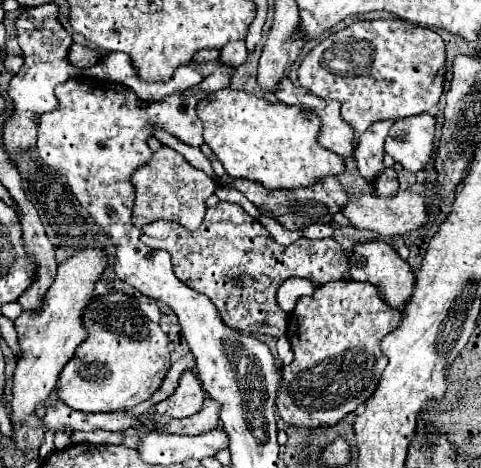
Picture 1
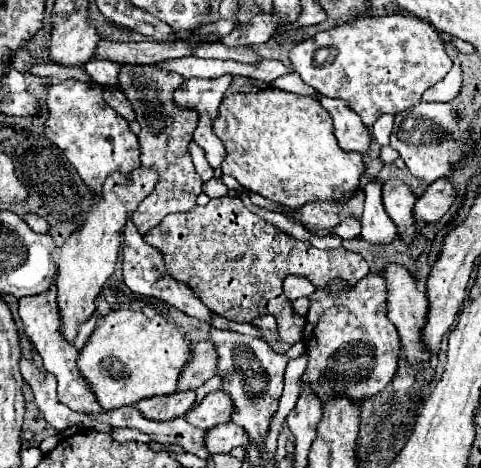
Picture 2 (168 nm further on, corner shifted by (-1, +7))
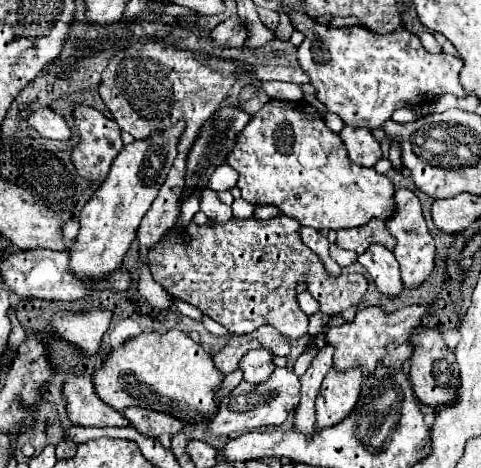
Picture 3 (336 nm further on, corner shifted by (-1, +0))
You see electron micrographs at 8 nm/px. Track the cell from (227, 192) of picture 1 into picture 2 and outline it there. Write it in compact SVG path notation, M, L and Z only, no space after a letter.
M212 178L204 184L204 192L210 196L210 198L220 198L224 194L228 194L228 188L222 184L222 180L218 178Z

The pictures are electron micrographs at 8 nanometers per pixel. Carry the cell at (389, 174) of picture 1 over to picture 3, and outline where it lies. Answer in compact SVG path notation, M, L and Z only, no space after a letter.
M396 189L394 199L396 203L396 215L390 217L386 221L386 227L390 229L390 233L396 237L396 249L394 249L394 257L400 263L400 273L402 273L402 281L406 289L416 289L420 287L428 275L434 269L434 257L436 257L436 249L434 249L434 239L428 233L426 221L422 217L422 209L420 209L420 201L416 197L414 191L410 189Z

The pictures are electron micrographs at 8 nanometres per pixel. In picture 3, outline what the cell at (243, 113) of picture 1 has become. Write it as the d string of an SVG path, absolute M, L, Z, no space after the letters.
M306 101L266 103L262 113L256 113L240 133L236 149L228 157L228 165L240 173L238 189L242 191L242 199L254 205L274 205L284 215L298 219L306 227L352 229L366 225L374 217L386 221L396 211L394 183L374 169L364 169L352 163L340 135L330 131L322 117L312 117Z

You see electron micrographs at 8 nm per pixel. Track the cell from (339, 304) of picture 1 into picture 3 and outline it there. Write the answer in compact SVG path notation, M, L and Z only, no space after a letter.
M410 305L402 307L396 313L386 315L380 307L368 307L358 311L356 319L352 323L330 327L328 329L328 343L334 345L334 367L340 371L346 371L348 367L364 367L364 375L372 375L378 361L384 365L402 365L412 355L412 343L410 335L416 327L424 323L426 315L434 315L432 305Z

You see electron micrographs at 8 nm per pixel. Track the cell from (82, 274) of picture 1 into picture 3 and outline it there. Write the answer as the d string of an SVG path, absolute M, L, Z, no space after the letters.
M174 123L166 131L150 135L150 139L134 141L118 153L118 157L114 159L114 163L110 167L108 177L102 181L98 191L92 195L92 199L84 205L84 209L80 213L80 225L82 227L80 227L80 233L74 241L74 247L70 249L70 269L76 275L86 277L86 279L98 279L98 277L110 275L114 269L118 269L122 265L122 257L130 249L130 243L136 239L136 231L140 227L142 217L146 215L146 211L154 203L162 183L166 181L170 167L178 155L178 139L182 137L182 127L184 127L182 123Z

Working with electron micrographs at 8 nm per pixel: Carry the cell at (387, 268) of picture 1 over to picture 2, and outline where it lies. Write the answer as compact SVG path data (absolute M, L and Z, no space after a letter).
M388 262L384 268L382 268L382 276L386 280L386 288L388 288L388 318L392 320L392 324L398 328L398 334L400 334L400 342L402 342L402 352L406 354L408 362L410 364L416 364L418 360L426 360L428 354L426 354L426 348L420 340L420 330L424 326L424 320L426 320L426 312L428 312L428 300L426 300L426 294L418 290L418 284L416 284L416 278L400 264L394 264L394 262Z

